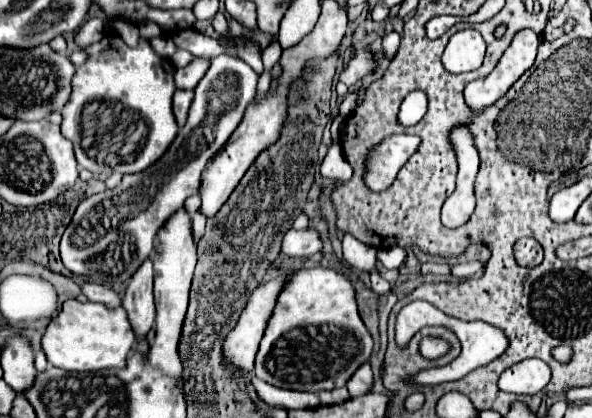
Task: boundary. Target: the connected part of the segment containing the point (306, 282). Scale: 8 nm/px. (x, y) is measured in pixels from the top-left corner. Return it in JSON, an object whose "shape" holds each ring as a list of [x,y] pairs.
{"shape":[[[325,266],[303,268],[289,280],[289,284],[277,298],[275,312],[269,320],[269,326],[257,352],[255,376],[277,388],[289,388],[301,392],[333,390],[345,386],[351,374],[355,374],[355,370],[363,362],[367,362],[371,354],[373,354],[373,338],[359,316],[353,284],[333,268]]]}

